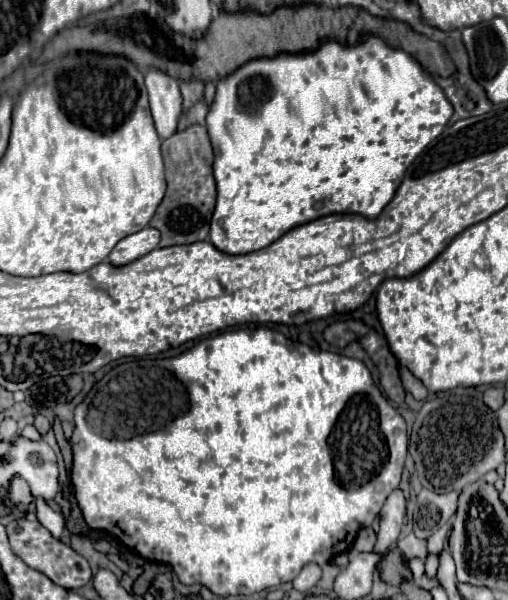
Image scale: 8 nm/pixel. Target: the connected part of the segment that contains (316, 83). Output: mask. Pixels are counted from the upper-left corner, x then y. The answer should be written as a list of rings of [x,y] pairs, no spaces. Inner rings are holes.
[[[366,34],[360,36],[360,42],[354,46],[344,46],[336,40],[324,40],[314,52],[298,52],[298,54],[276,54],[272,58],[256,58],[234,70],[230,76],[222,78],[216,84],[216,96],[210,104],[206,116],[208,136],[214,148],[214,178],[218,184],[218,200],[212,216],[210,240],[212,244],[226,254],[248,254],[260,248],[270,246],[288,230],[306,224],[318,216],[326,214],[362,214],[366,218],[376,218],[382,208],[394,198],[406,168],[416,160],[416,156],[442,134],[444,126],[452,118],[452,104],[444,96],[442,88],[432,80],[432,76],[416,62],[416,58],[404,50],[390,48],[382,38]]]

